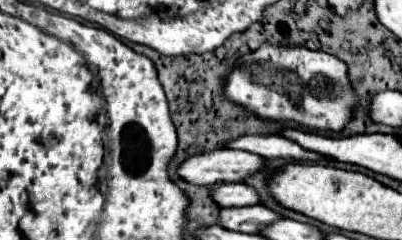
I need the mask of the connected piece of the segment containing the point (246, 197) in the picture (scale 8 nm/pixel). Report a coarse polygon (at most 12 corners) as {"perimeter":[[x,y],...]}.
{"perimeter":[[221,184],[213,190],[219,206],[253,206],[261,202],[253,186]]}

